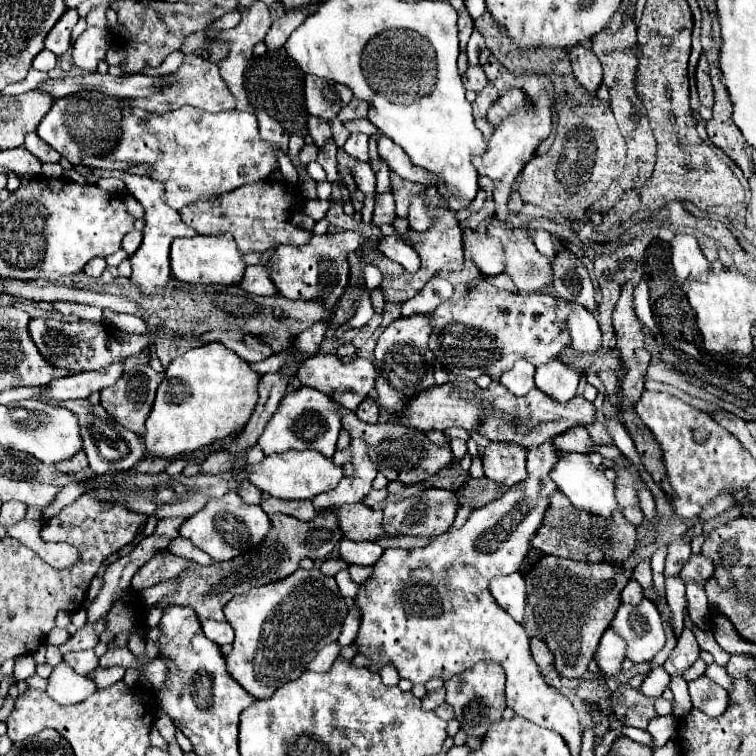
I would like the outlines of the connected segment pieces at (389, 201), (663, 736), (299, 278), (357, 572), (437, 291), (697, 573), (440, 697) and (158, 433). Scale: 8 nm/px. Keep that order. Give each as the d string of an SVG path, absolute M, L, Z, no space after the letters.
M378 194L376 200L376 208L374 208L374 226L384 226L384 224L392 224L396 220L396 212L394 212L394 196L392 194Z
M658 716L658 718L652 718L650 724L648 724L648 732L652 734L656 746L658 744L666 744L676 734L676 718L674 716Z
M329 226L328 232L336 234L312 236L312 240L304 246L278 246L270 256L268 270L278 294L290 300L318 300L324 306L332 308L350 280L348 252L354 252L364 244L364 238L358 232L343 231L341 228Z
M350 564L348 566L348 572L350 572L350 578L356 582L356 584L360 584L362 580L366 580L366 576L370 576L370 572L372 572L372 566L358 566L358 564Z
M434 276L428 280L428 284L416 296L402 302L402 316L406 318L406 316L418 314L418 312L430 314L430 312L434 312L434 308L438 308L452 294L454 294L454 286L448 280Z
M696 554L682 568L680 578L682 578L682 582L698 582L698 584L704 584L708 578L712 578L712 570L714 570L714 566L710 564L710 558L706 558L702 554Z
M444 688L426 694L426 696L422 698L422 708L424 708L424 710L436 710L436 708L444 702L444 694L446 694Z
M210 342L198 348L190 348L186 354L174 358L166 368L166 378L158 386L154 408L146 420L146 456L144 458L176 458L182 452L200 450L214 440L226 438L234 428L244 426L258 402L258 382L260 374L250 368L250 362L242 360L238 354L224 348L220 342Z

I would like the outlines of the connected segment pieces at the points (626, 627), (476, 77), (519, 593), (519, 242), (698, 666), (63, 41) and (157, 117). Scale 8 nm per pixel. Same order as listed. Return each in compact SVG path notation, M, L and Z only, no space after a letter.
M648 598L638 606L620 604L612 620L612 628L626 640L626 658L634 664L650 662L666 644L664 622L658 608Z
M468 66L468 72L464 74L462 80L464 80L464 88L474 90L474 92L480 92L488 84L482 66Z
M518 572L510 576L498 576L490 582L490 592L498 606L502 606L502 610L506 610L516 622L522 624L526 606L526 584L522 576Z
M492 218L486 224L490 236L498 238L504 250L506 274L514 280L518 292L540 292L552 284L550 258L542 256L522 228Z
M698 658L696 662L694 662L694 666L691 666L688 670L686 670L686 674L682 676L686 682L690 682L699 678L704 674L706 670L706 664L704 664L704 660L702 658Z
M66 10L64 16L58 20L58 24L54 24L54 28L48 32L44 44L50 52L54 52L56 56L62 56L68 48L70 48L70 36L72 36L72 28L78 22L78 12L76 10Z
M182 106L180 110L170 110L170 112L164 112L164 114L152 114L152 112L146 112L146 110L140 110L140 108L122 108L122 136L118 140L118 144L114 146L112 152L104 154L102 158L108 158L108 160L118 160L118 162L132 162L134 166L142 166L146 164L150 170L148 170L148 176L152 180L160 180L164 184L164 202L174 208L174 210L180 210L182 206L188 206L188 204L194 204L196 200L200 198L210 198L210 196L218 196L218 194L224 194L224 192L230 192L242 184L254 184L258 180L266 180L274 168L278 166L276 162L276 156L274 156L276 148L268 142L264 142L258 134L258 120L252 112L240 112L240 110L226 110L226 112L218 112L218 114L212 114L212 112L202 112L198 108L192 108L192 106Z

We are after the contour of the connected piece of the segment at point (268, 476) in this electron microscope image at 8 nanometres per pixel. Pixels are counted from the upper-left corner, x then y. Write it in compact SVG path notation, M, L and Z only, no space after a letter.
M314 450L284 452L280 456L266 456L260 464L252 466L248 480L262 492L280 500L312 500L320 492L328 492L342 480L342 466L336 466L330 458Z

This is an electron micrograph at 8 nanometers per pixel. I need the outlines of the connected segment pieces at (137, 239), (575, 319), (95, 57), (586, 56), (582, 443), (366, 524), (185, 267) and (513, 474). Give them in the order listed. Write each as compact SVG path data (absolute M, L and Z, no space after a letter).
M132 230L132 232L128 232L128 234L124 236L124 240L122 240L122 250L128 252L128 256L130 256L130 254L134 254L134 252L140 248L140 242L142 242L142 234L140 234L138 230Z
M572 304L572 314L568 320L570 336L572 336L572 348L578 352L596 352L602 348L602 332L596 322L596 318L586 312L580 304Z
M86 28L80 38L74 42L72 62L82 72L96 72L100 60L106 58L108 48L112 46L110 34L104 28Z
M574 46L568 50L570 62L572 62L572 70L576 80L582 84L582 88L588 94L596 94L598 86L602 84L602 66L600 60L594 56L592 50L584 48L584 46Z
M574 426L564 434L556 436L552 442L558 452L594 452L594 442L584 426Z
M348 504L332 508L338 516L340 530L346 538L354 542L376 542L384 538L386 532L382 530L382 512L372 510L364 504Z
M198 234L192 238L176 238L172 242L170 268L174 278L190 284L238 284L238 280L242 280L246 264L242 260L242 252L238 252L234 238L230 234L220 236Z
M492 442L482 458L484 476L494 480L498 486L512 488L526 480L526 448L516 444Z

